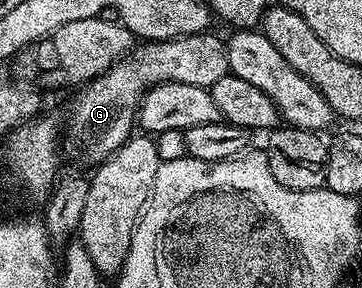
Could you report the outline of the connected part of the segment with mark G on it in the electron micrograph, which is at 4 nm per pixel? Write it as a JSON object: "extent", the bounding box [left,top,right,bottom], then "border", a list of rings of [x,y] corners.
{"extent":[69,30,230,166],"border":[[[206,30],[201,35],[142,43],[134,47],[132,53],[125,59],[112,64],[103,75],[88,81],[78,91],[82,92],[74,98],[73,105],[69,108],[69,132],[81,139],[81,148],[93,166],[102,164],[111,154],[115,154],[115,150],[119,150],[119,146],[129,141],[130,136],[134,135],[137,107],[141,105],[141,98],[147,88],[154,88],[156,84],[163,82],[187,82],[209,89],[212,84],[219,82],[219,78],[230,75],[225,40],[222,37],[212,36],[211,33],[212,31]]]}

